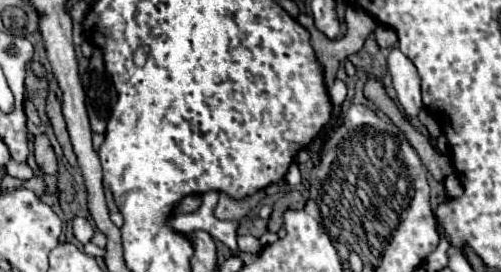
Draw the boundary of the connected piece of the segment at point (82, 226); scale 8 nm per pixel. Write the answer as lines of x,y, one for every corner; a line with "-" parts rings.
76,217
72,221
72,227
74,227
74,235
80,243
90,243
92,237
94,237
94,227
84,219
84,217

